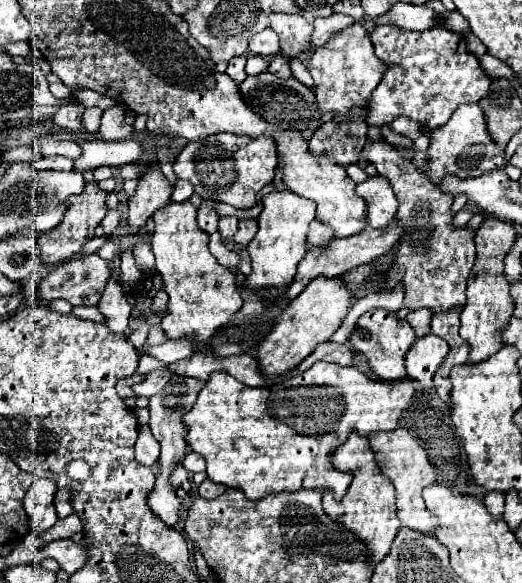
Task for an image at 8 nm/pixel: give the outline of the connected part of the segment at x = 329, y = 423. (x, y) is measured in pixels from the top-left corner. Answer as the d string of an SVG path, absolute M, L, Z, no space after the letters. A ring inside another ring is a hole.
M315 363L309 371L297 375L297 377L291 377L291 387L279 387L279 385L271 385L271 387L247 387L245 383L239 383L235 377L231 377L229 373L225 371L215 371L209 381L205 383L203 391L199 393L199 399L195 403L195 407L183 417L183 423L187 423L189 431L187 431L187 443L189 447L203 455L205 461L207 461L207 475L211 481L215 483L221 483L229 489L239 489L243 493L247 493L247 499L251 501L259 501L263 497L267 497L269 493L283 493L283 491L299 491L299 489L329 489L333 491L335 495L335 501L341 501L343 495L347 493L347 487L351 485L353 481L353 475L351 473L341 473L333 467L331 463L331 455L335 453L335 449L345 443L345 439L349 437L351 431L357 431L361 437L367 437L369 433L379 433L379 431L393 431L397 429L397 423L399 423L399 417L403 413L403 409L407 407L407 403L411 401L411 395L413 395L413 381L411 379L403 379L403 381L391 381L391 383L385 383L385 381L373 381L369 379L365 373L357 371L355 367L341 367L341 365L335 365L335 363Z

